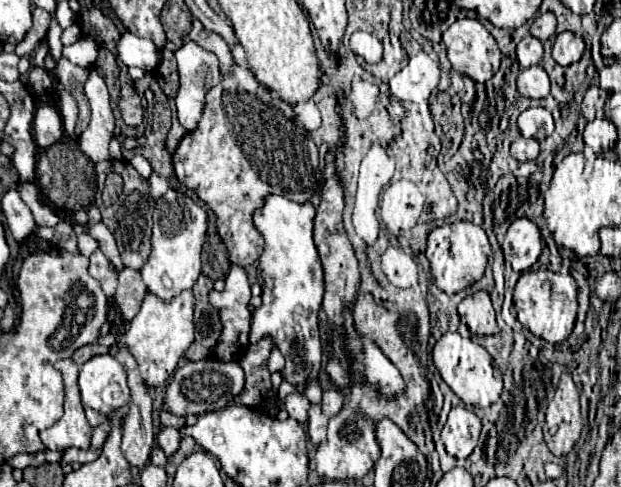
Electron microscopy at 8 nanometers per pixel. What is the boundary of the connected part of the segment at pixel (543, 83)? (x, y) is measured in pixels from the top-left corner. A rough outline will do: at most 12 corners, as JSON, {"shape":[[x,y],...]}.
{"shape":[[541,65],[523,69],[517,91],[529,99],[549,95],[549,77]]}

